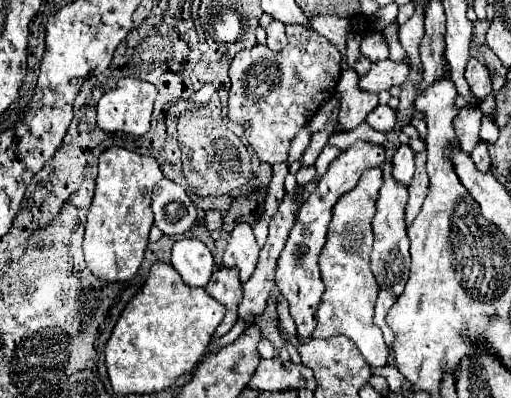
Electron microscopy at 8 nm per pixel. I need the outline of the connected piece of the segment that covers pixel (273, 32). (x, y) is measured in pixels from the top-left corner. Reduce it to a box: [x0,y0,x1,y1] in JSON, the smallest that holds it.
[267,21,287,51]

